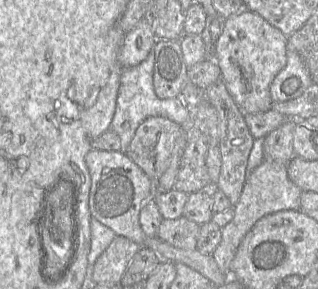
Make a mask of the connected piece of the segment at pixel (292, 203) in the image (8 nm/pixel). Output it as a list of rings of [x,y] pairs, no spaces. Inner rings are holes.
[[[266,160],[256,167],[247,177],[240,199],[234,208],[234,218],[222,228],[219,245],[211,254],[219,269],[229,273],[230,264],[236,251],[254,224],[266,215],[283,210],[300,210],[302,190],[288,177],[287,164]]]

